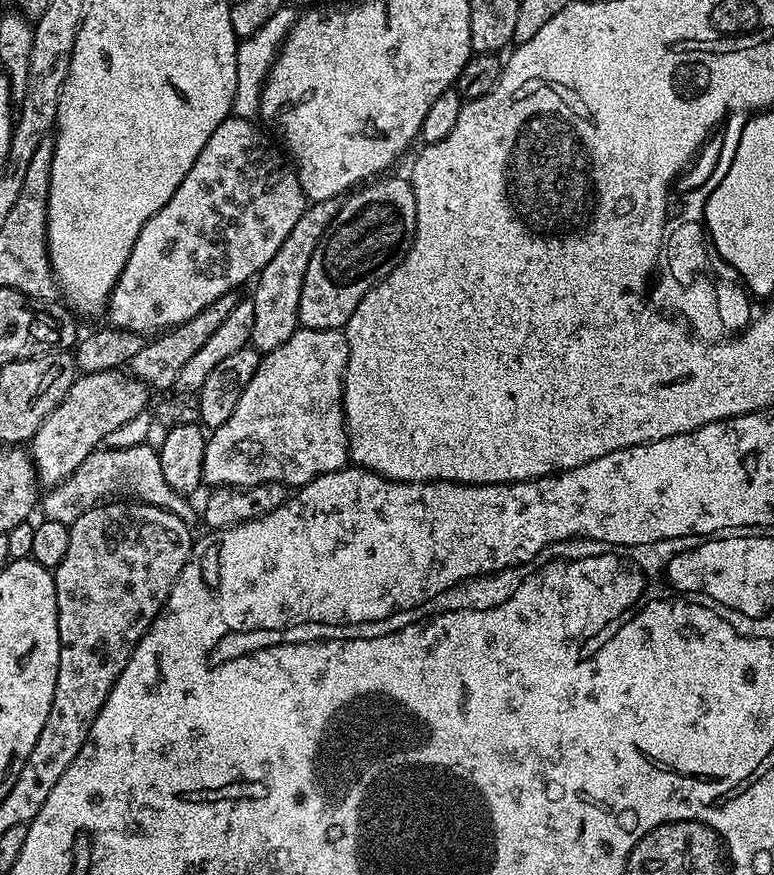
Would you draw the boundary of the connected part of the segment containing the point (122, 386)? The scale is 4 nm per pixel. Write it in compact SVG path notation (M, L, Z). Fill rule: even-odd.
M123 371L86 372L77 375L66 398L38 426L38 434L30 442L32 465L36 468L36 479L45 489L51 489L70 478L87 456L101 447L106 434L134 418L134 414L149 407L150 389L131 374Z

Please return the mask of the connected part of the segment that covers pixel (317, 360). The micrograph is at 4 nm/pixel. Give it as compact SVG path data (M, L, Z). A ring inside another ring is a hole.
M297 327L296 333L290 338L286 338L286 342L282 342L282 346L278 346L278 350L263 353L258 370L254 374L254 378L250 378L250 386L246 386L246 391L242 393L241 400L238 401L238 407L235 408L234 414L230 414L230 418L223 426L211 429L210 435L207 437L208 445L206 446L206 454L202 462L202 470L204 471L203 483L212 488L249 488L250 486L258 486L266 482L278 482L289 486L299 486L308 484L314 478L318 478L322 474L330 474L334 470L345 467L349 463L348 459L348 431L344 429L344 371L348 365L348 337L339 328L327 328L326 330L318 330L317 328Z

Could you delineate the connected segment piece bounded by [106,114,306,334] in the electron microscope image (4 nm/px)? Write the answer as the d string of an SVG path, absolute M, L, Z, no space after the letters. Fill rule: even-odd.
M235 114L226 117L222 126L218 126L218 130L214 130L214 134L210 134L210 142L206 142L206 146L202 146L202 154L198 154L194 166L190 166L190 174L186 174L186 178L182 178L182 186L178 186L178 190L174 190L174 198L170 198L170 202L166 202L166 206L162 206L162 210L158 210L158 214L154 214L154 218L150 218L150 222L146 222L146 226L142 226L142 230L138 234L138 242L134 242L134 250L130 250L130 258L126 258L126 266L108 299L106 317L108 316L107 323L111 327L125 328L141 334L159 334L167 329L176 328L182 322L194 318L194 314L206 310L206 306L210 306L218 298L222 298L228 292L236 292L239 284L246 283L248 279L249 283L253 278L259 276L260 271L266 266L266 262L270 262L270 258L274 258L274 254L278 254L278 246L282 246L282 242L286 242L286 234L290 234L290 230L294 230L294 222L298 222L298 218L302 218L306 207L306 197L296 169L286 159L285 153L279 147L276 149L268 141L267 134L258 125L252 123L256 122Z

